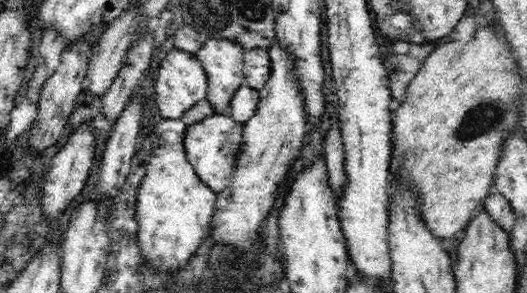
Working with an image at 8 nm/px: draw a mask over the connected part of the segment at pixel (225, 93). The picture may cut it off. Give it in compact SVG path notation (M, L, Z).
M217 38L206 40L196 52L208 78L206 98L216 114L228 114L232 95L245 83L244 53L240 43Z

